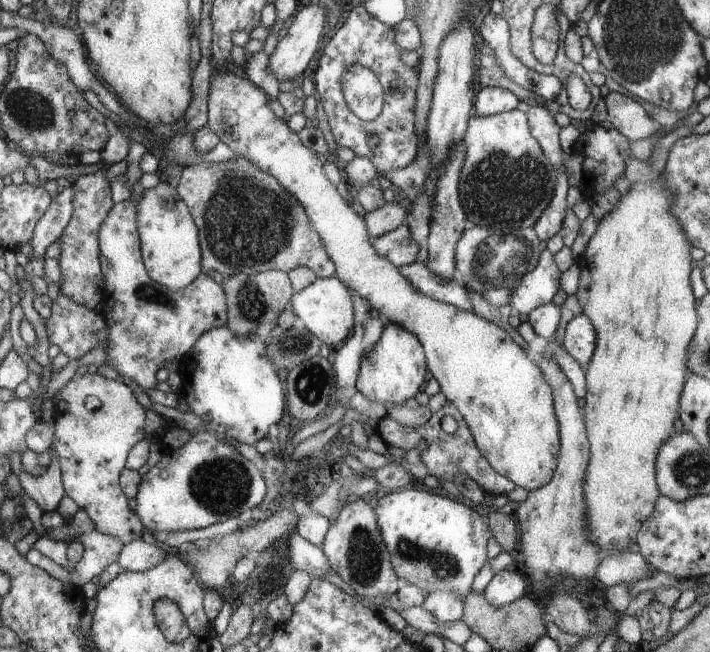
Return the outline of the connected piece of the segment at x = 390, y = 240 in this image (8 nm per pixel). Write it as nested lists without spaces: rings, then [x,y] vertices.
[[[406,220],[398,228],[376,237],[374,244],[376,250],[384,258],[388,258],[392,263],[395,263],[397,267],[416,263],[420,251],[420,244],[416,242],[411,227],[408,226]]]

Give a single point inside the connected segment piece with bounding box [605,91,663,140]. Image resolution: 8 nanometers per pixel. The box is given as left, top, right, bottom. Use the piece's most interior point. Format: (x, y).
(628, 116)

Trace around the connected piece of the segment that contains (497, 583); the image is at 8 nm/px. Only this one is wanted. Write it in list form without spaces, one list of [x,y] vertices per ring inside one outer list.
[[[506,569],[497,571],[483,592],[484,598],[495,607],[510,604],[526,594],[529,594],[528,581],[520,574]]]

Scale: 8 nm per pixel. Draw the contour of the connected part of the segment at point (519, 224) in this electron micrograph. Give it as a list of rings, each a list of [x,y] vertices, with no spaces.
[[[516,108],[490,116],[474,115],[468,125],[463,144],[465,155],[460,169],[458,190],[466,220],[470,220],[478,227],[504,232],[532,227],[550,204],[558,178],[556,178],[556,167],[543,150],[542,144],[531,133],[527,114]]]

